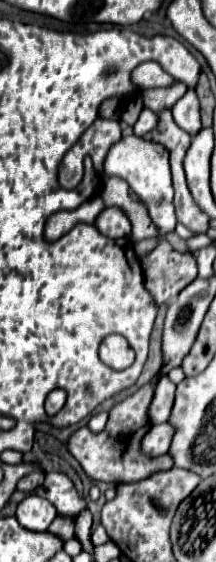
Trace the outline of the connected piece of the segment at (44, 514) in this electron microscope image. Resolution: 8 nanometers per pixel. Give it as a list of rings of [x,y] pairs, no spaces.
[[[30,495],[24,501],[20,501],[16,509],[16,519],[28,531],[38,531],[38,533],[46,531],[48,525],[54,521],[54,517],[56,517],[56,509],[48,501],[36,495]]]

